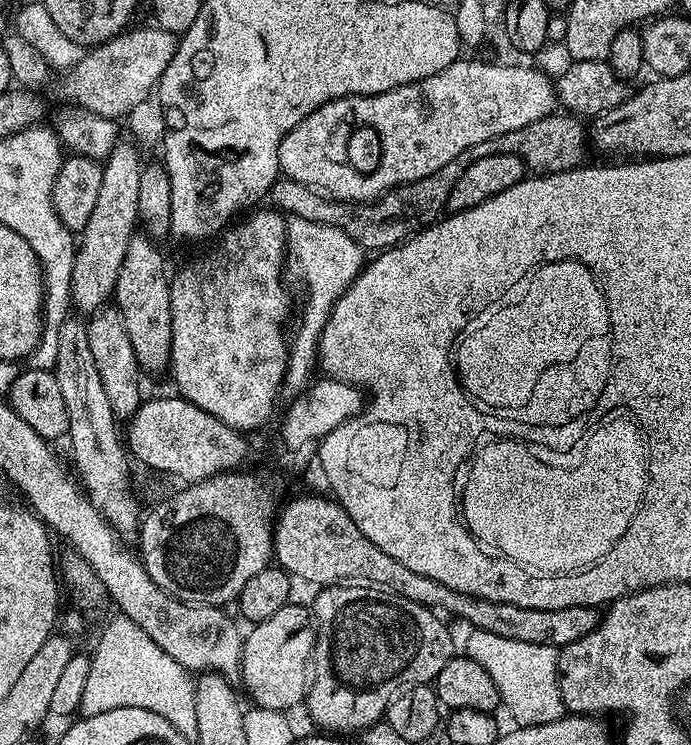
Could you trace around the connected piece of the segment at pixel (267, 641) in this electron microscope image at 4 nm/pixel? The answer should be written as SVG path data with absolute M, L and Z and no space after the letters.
M296 603L282 606L282 610L266 618L266 622L251 625L244 636L240 680L255 707L287 713L288 708L305 703L316 630L311 611Z

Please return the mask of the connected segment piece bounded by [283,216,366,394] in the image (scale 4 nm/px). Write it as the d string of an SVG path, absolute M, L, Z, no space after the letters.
M297 216L291 217L287 225L286 260L290 265L290 276L292 272L293 278L304 287L304 305L300 308L300 325L288 340L288 368L284 372L283 387L287 391L289 388L290 391L296 392L292 394L300 394L309 387L308 375L311 374L312 368L314 372L314 365L318 360L316 345L320 343L320 335L330 318L332 307L364 267L366 252L341 228L310 222Z

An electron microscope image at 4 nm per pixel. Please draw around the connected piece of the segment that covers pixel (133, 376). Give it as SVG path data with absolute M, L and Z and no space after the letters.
M114 306L97 308L86 320L88 341L94 358L94 366L98 366L98 374L102 374L102 387L106 390L106 398L110 398L110 406L117 417L130 418L142 403L140 396L140 376L142 369L134 354L134 346L130 346L130 334L126 334L126 322L122 314Z

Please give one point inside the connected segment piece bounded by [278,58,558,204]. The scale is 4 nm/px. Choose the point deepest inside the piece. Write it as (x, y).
(356, 149)

